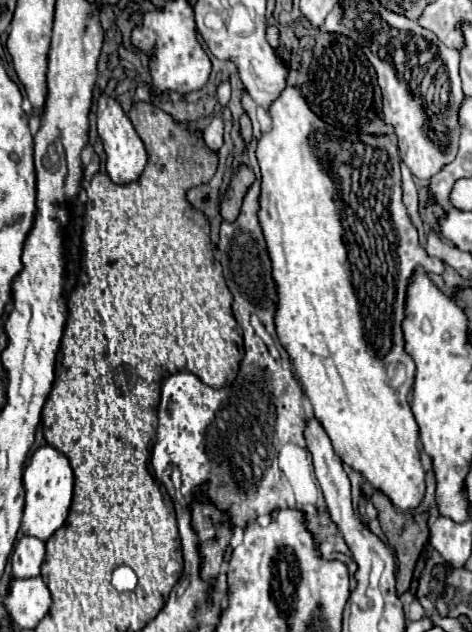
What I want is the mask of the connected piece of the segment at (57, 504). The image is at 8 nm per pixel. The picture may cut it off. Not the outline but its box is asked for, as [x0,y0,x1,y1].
[20,445,74,541]

